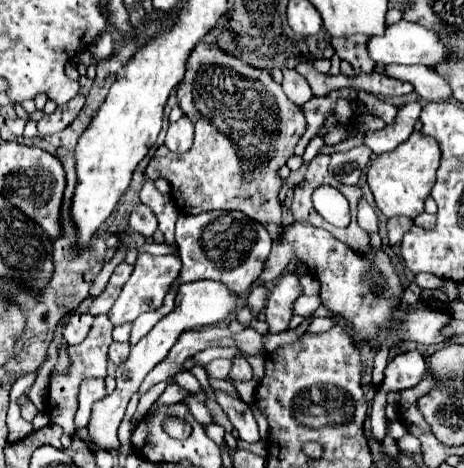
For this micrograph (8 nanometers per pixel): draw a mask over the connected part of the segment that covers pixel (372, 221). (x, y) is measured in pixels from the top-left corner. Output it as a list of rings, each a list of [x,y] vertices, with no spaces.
[[[360,200],[360,204],[358,204],[358,226],[362,230],[366,230],[368,234],[378,232],[378,216],[376,216],[376,210],[366,200]]]

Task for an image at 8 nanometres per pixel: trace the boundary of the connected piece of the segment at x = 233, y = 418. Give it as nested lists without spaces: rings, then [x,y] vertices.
[[[218,392],[216,394],[216,402],[222,406],[222,410],[226,412],[226,416],[234,424],[234,428],[238,430],[240,440],[246,440],[246,442],[252,442],[252,444],[254,442],[260,442],[258,426],[256,426],[256,420],[254,420],[252,410],[250,410],[248,404],[244,404],[242,400],[230,398],[224,392]]]

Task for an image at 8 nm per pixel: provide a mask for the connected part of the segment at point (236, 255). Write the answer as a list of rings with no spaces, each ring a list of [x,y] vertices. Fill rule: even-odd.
[[[204,212],[204,214],[196,214],[196,216],[190,216],[190,214],[178,216],[176,244],[178,244],[178,254],[182,260],[182,270],[180,270],[176,282],[170,286],[168,296],[164,298],[162,306],[154,312],[140,314],[132,322],[130,346],[134,346],[142,336],[146,336],[160,318],[164,318],[166,314],[170,314],[174,310],[174,298],[176,298],[178,286],[184,282],[210,278],[210,280],[218,280],[218,282],[226,284],[228,290],[236,296],[246,294],[256,284],[256,278],[260,276],[260,270],[270,254],[272,238],[262,224],[246,218],[244,214],[224,212],[224,216],[218,216],[218,212]]]

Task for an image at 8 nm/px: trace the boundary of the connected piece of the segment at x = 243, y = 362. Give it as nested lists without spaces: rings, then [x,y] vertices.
[[[242,356],[234,358],[234,366],[230,370],[230,378],[232,380],[252,380],[252,368],[250,368],[246,358],[242,358]]]

